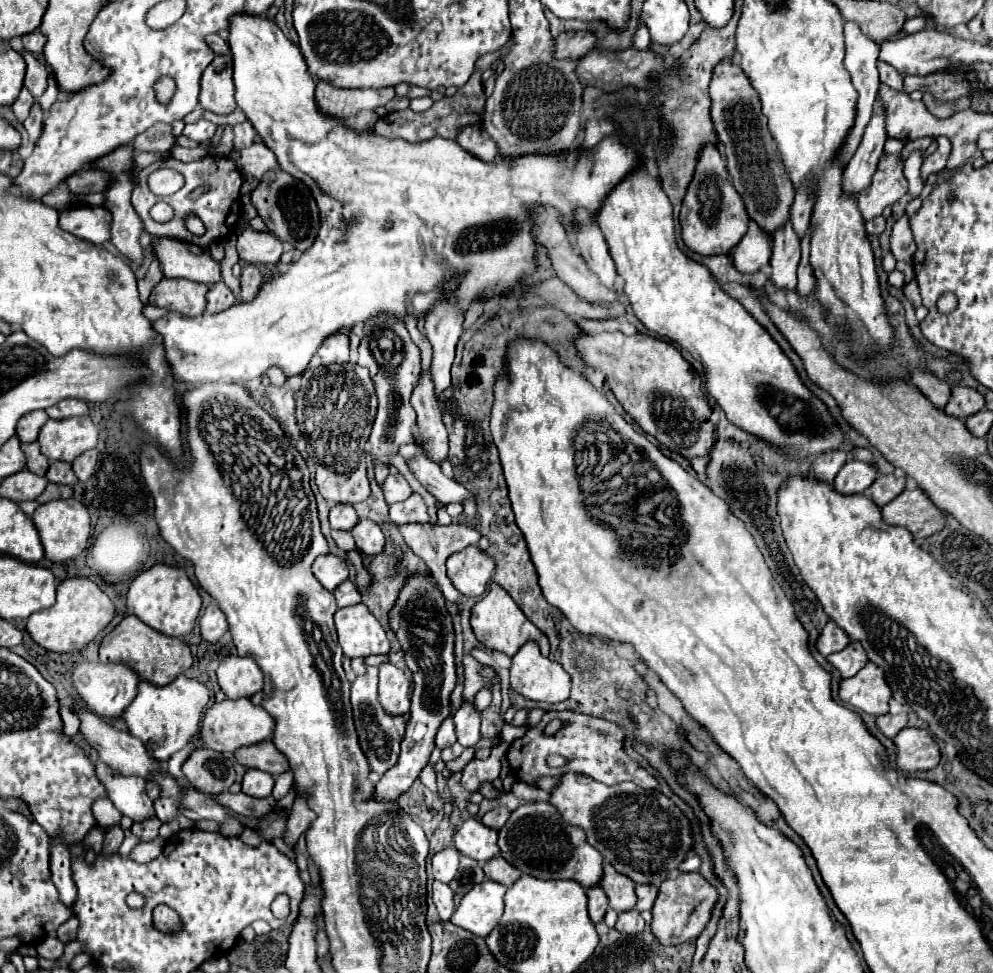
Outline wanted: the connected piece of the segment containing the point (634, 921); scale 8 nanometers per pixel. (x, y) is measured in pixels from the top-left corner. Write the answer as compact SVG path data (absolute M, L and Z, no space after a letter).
M628 910L628 912L620 912L618 914L618 922L615 929L624 934L636 934L644 930L644 920L640 916L638 910Z

